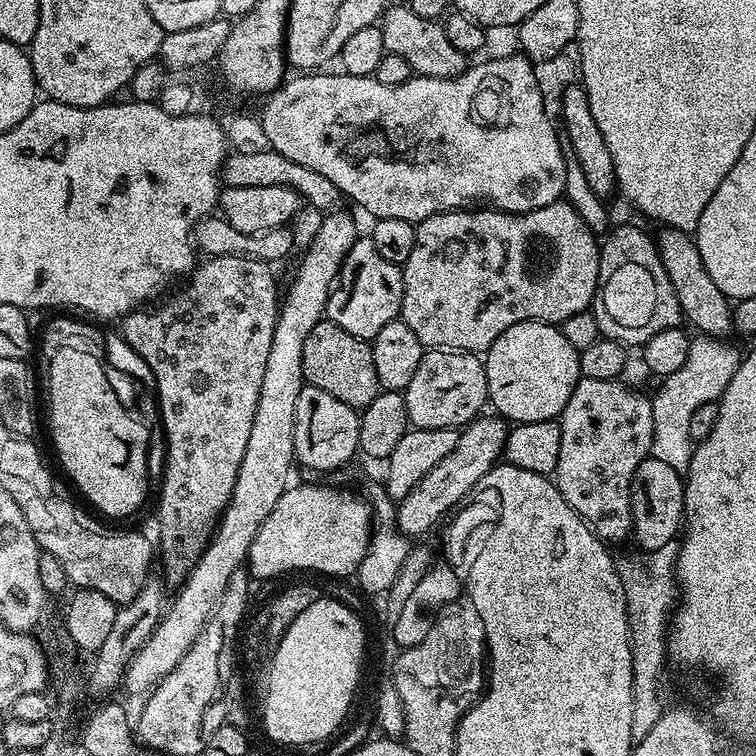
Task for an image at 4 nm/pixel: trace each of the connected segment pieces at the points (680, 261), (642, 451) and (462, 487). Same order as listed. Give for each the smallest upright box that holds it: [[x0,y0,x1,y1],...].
[[655,226,733,337],[554,378,654,546],[396,414,509,538]]

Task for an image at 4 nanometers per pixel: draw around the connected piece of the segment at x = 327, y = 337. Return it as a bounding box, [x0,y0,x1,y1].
[302,319,381,410]

